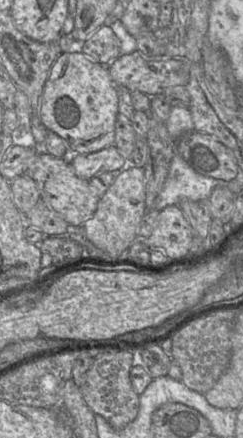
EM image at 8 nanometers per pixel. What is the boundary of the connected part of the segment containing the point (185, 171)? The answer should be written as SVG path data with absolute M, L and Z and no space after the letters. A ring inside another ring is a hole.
M176 153L163 189L154 202L154 210L161 211L167 206L179 205L184 200L207 201L213 190L225 183L197 173Z

